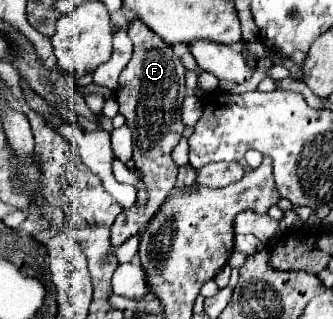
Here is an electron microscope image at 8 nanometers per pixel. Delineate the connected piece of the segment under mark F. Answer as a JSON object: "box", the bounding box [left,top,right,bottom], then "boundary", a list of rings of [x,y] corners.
{"box":[111,19,185,247],"boundary":[[[135,19],[129,25],[127,33],[133,41],[133,57],[119,75],[119,83],[123,83],[125,89],[119,89],[115,93],[115,99],[119,101],[119,113],[127,117],[127,127],[133,131],[133,159],[135,165],[143,171],[143,183],[149,187],[149,201],[143,207],[133,205],[131,209],[123,209],[119,213],[119,217],[111,225],[113,247],[135,235],[157,213],[157,209],[175,187],[179,167],[173,163],[171,151],[181,141],[185,131],[185,125],[181,121],[181,105],[185,99],[185,67],[181,59],[159,35],[151,33],[151,29],[143,25],[143,21]]]}

